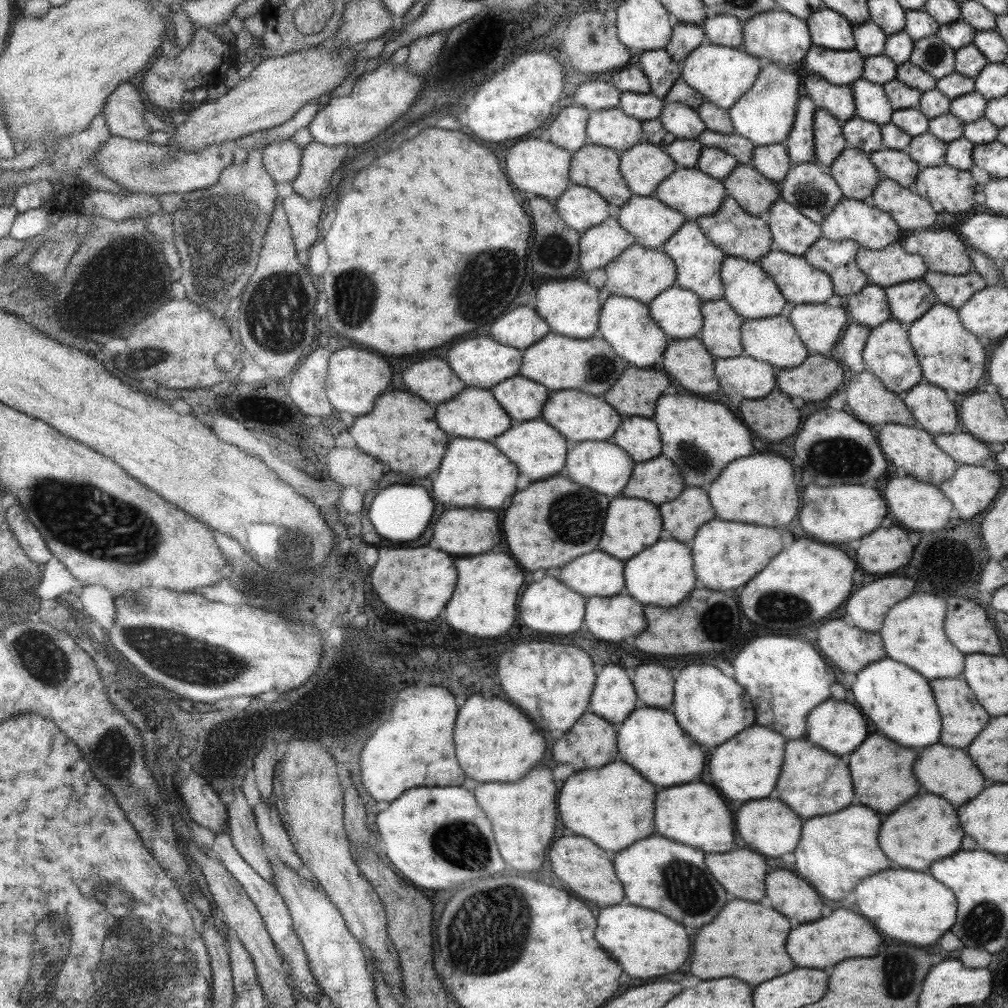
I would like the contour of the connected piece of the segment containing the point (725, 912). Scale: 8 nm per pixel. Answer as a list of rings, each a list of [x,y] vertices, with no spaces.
[[[743,900],[727,902],[723,910],[697,932],[691,946],[691,974],[701,980],[733,976],[753,986],[781,976],[793,968],[793,962],[785,952],[789,930],[787,918],[773,908]]]

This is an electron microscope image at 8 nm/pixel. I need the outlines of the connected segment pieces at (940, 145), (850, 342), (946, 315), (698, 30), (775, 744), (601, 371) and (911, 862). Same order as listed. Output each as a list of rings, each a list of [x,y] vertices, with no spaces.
[[[926,131],[924,134],[913,136],[904,151],[919,168],[942,166],[945,164],[945,152],[948,143],[937,139]]]
[[[850,323],[843,330],[841,362],[849,368],[851,374],[857,374],[864,370],[862,350],[869,330],[869,327],[857,323]]]
[[[937,302],[909,324],[907,334],[919,361],[923,381],[955,392],[967,392],[975,388],[977,380],[983,376],[985,370],[985,350],[977,336],[963,327],[957,309]]]
[[[673,21],[673,30],[669,42],[664,46],[666,53],[679,64],[687,55],[705,41],[706,36],[701,24],[679,23]]]
[[[749,726],[741,730],[741,734],[733,736],[731,740],[723,742],[713,750],[707,764],[713,786],[719,788],[719,792],[725,798],[739,802],[769,796],[769,792],[777,782],[777,774],[783,762],[783,746],[785,746],[785,738],[781,738],[781,734],[769,728]]]
[[[549,331],[545,338],[540,338],[522,351],[519,373],[537,384],[543,384],[549,391],[581,390],[585,394],[603,396],[605,390],[615,383],[617,376],[623,372],[623,359],[601,338],[565,338],[561,334]]]
[[[933,794],[909,798],[905,804],[893,810],[893,814],[889,814],[879,828],[879,848],[883,854],[899,868],[919,872],[927,872],[931,862],[957,852],[961,838],[963,830],[959,828],[955,808],[947,800]]]

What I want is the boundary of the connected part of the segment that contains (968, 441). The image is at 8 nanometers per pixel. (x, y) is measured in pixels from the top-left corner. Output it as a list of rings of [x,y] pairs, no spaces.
[[[957,430],[955,434],[934,435],[933,442],[958,464],[983,466],[989,458],[987,446],[968,432]]]

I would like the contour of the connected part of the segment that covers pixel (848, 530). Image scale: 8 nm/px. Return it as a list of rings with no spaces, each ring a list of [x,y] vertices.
[[[859,484],[845,486],[805,486],[799,491],[800,509],[798,510],[799,526],[817,538],[819,542],[849,542],[857,540],[871,530],[875,530],[883,516],[887,514],[885,500],[873,488],[865,488]]]

